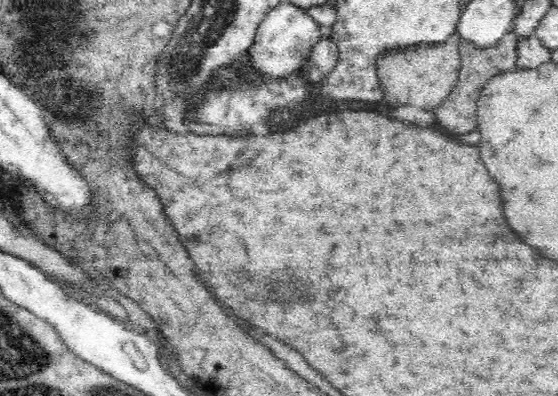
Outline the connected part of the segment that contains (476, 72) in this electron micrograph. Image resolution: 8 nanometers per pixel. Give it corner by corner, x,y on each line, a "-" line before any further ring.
512,25
509,31
504,34
504,37
498,40
493,47
479,48
475,46
475,43
462,39
459,44
460,75
455,83
455,88
441,105
433,109
437,122
441,126
445,126
445,130
449,130
453,134
467,134
467,132
473,132
477,128
477,105
485,84
487,84
489,78
517,68
517,38

